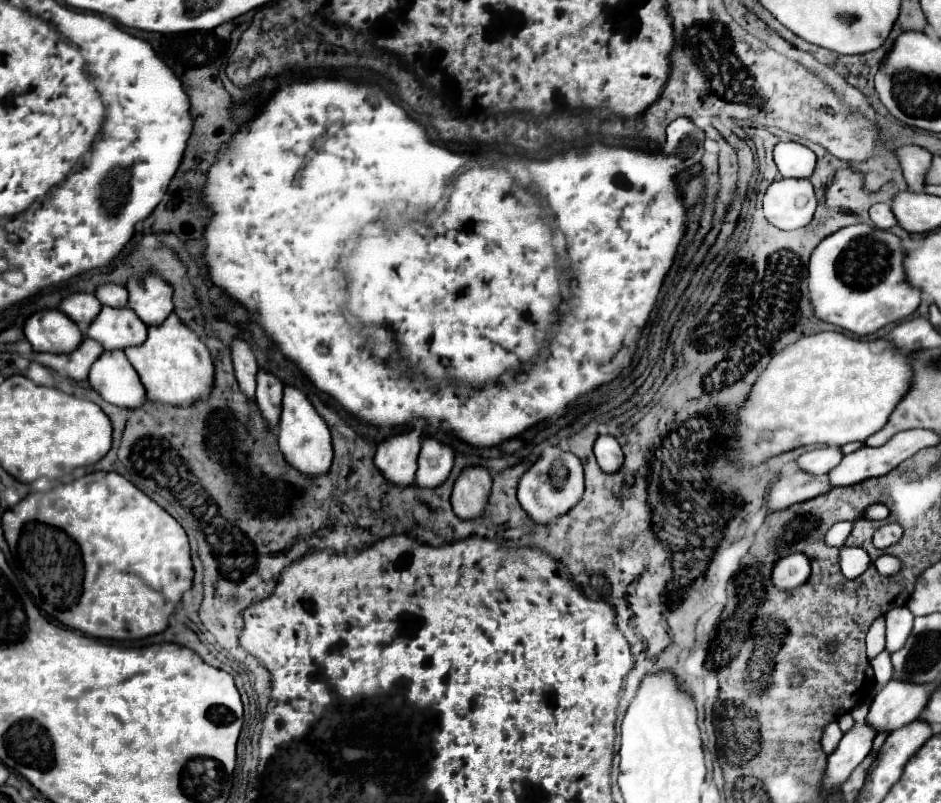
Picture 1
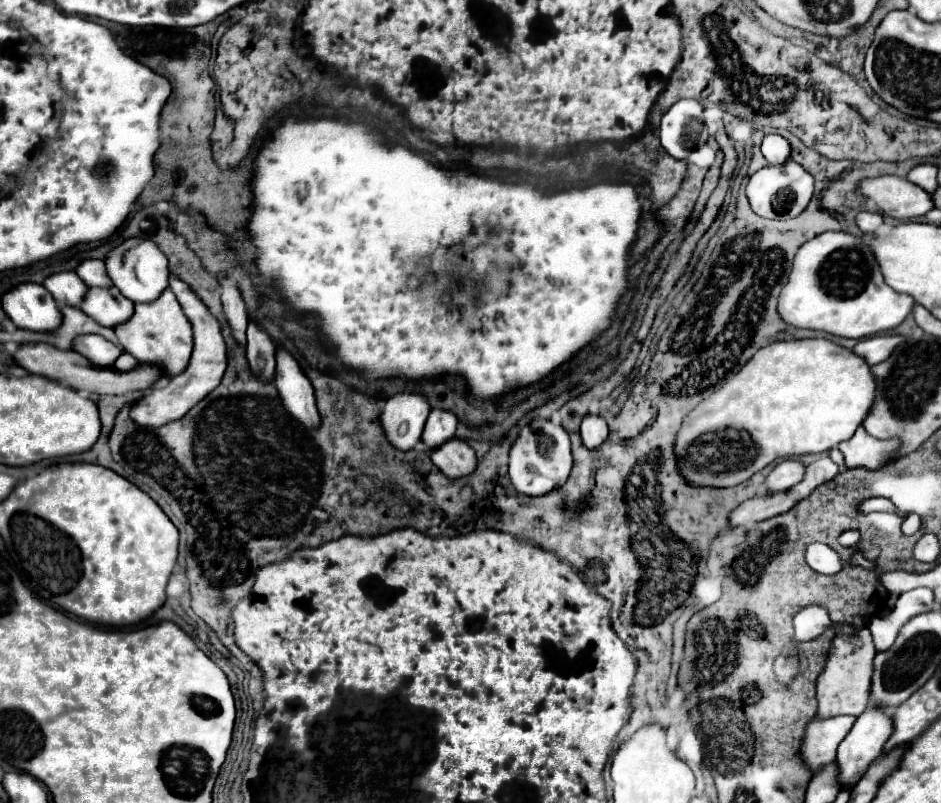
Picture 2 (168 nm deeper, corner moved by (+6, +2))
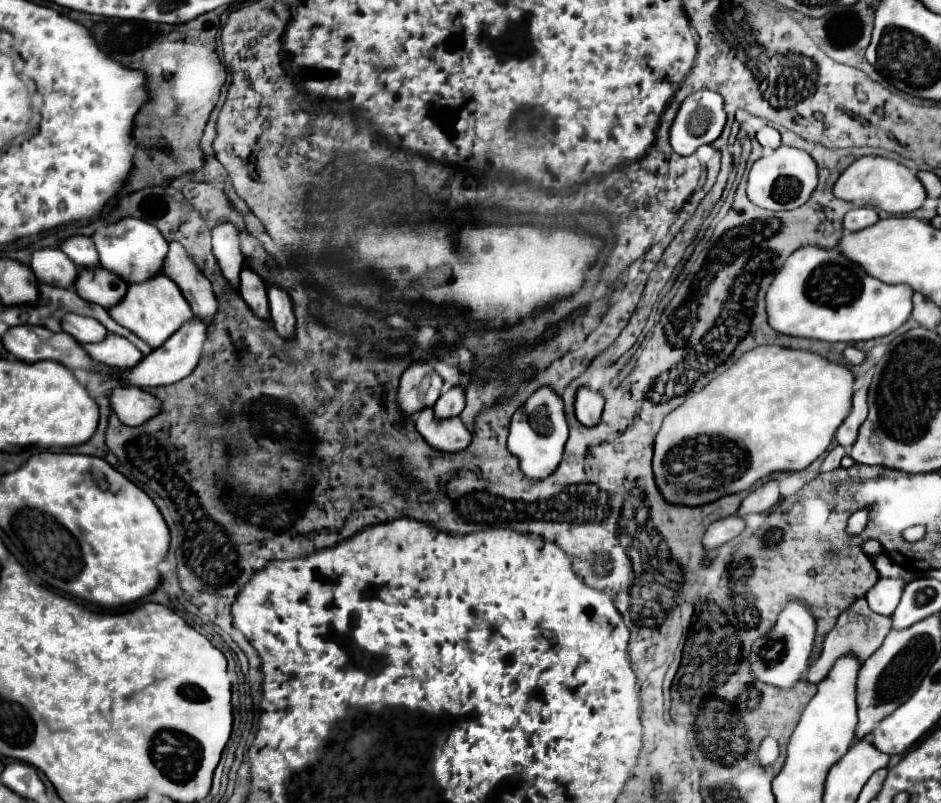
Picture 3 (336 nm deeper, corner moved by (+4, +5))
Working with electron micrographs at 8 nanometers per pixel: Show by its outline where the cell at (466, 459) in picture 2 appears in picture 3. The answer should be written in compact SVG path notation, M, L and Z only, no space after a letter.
M422 408L416 414L416 430L432 448L442 452L464 450L472 440L472 434L466 430L460 416L436 418L432 408Z

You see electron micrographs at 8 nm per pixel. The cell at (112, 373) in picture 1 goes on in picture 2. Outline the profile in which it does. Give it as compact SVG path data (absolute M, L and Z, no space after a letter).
M86 335L74 343L74 351L84 355L96 367L112 367L120 357L120 349L100 335Z

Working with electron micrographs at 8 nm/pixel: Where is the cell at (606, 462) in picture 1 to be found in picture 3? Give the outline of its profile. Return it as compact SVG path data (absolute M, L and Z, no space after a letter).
M580 388L576 392L576 416L582 424L594 426L600 422L600 414L604 410L604 396L600 392L594 392L590 388Z

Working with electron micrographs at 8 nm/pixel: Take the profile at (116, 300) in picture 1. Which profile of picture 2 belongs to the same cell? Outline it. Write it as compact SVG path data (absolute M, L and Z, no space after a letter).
M96 259L82 261L78 265L76 273L88 287L100 287L100 289L110 289L112 287L112 279L106 273L104 261L96 261Z

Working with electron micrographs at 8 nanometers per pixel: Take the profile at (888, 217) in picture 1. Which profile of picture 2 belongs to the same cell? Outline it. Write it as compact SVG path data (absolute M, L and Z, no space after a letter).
M858 213L856 215L856 223L858 227L864 231L864 233L874 233L882 223L884 223L884 217L880 213Z

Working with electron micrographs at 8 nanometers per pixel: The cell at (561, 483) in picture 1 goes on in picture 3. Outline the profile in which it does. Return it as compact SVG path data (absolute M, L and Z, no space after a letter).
M550 386L538 388L512 416L510 422L510 436L508 436L508 450L520 460L520 468L530 478L546 478L558 462L562 460L564 444L568 436L568 424L564 416L562 398Z

